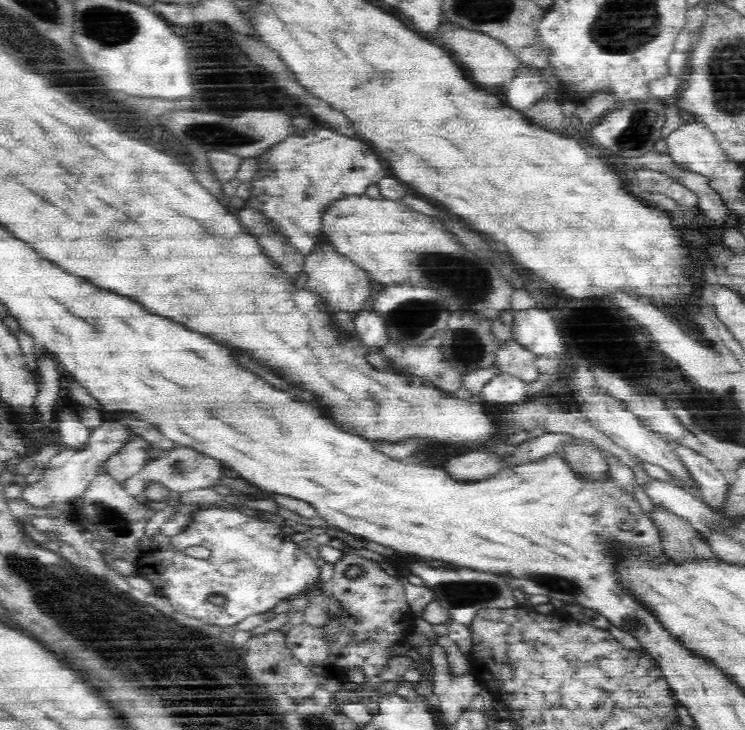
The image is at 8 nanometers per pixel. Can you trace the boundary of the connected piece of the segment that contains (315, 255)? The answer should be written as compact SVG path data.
M328 242L312 246L312 250L305 255L304 268L308 276L306 286L320 291L328 299L330 308L354 312L364 308L365 300L370 295L370 273L345 254L337 252Z

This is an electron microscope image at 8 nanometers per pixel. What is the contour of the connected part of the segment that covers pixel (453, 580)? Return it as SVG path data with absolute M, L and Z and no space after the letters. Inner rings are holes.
M414 566L414 568L404 568L409 574L419 576L424 580L426 586L430 586L437 592L437 599L441 604L450 610L451 619L458 623L463 623L466 627L470 627L472 618L476 616L476 610L480 608L513 608L517 605L514 598L514 589L508 587L502 577L489 573L477 572L474 570L438 570L438 568L422 568L422 566Z

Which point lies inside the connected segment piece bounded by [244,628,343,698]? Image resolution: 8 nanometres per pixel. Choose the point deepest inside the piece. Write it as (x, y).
(269, 658)

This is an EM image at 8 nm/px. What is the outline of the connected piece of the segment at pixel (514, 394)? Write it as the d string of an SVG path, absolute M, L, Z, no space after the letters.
M501 370L477 396L488 398L493 403L518 403L528 399L528 389L528 381Z

